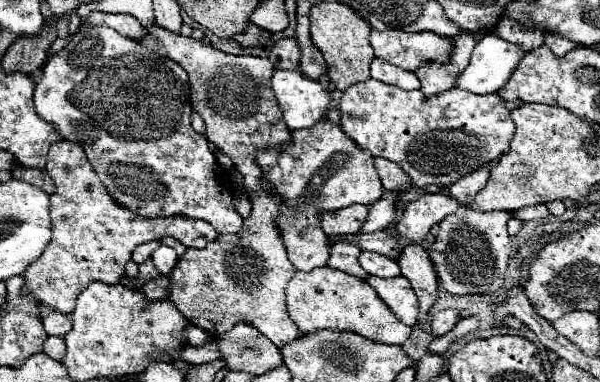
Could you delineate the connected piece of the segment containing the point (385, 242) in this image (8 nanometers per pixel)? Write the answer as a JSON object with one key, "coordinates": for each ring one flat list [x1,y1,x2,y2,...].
{"coordinates":[[377,231,377,233,357,233,357,235,335,235,329,237,329,243,339,243,339,241,351,241,359,245,363,251,377,251,383,253,391,259,399,257,401,247,399,239,387,231]]}

